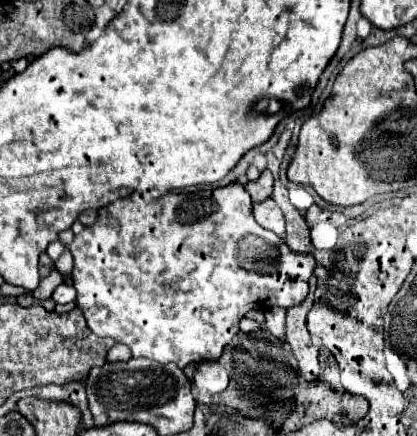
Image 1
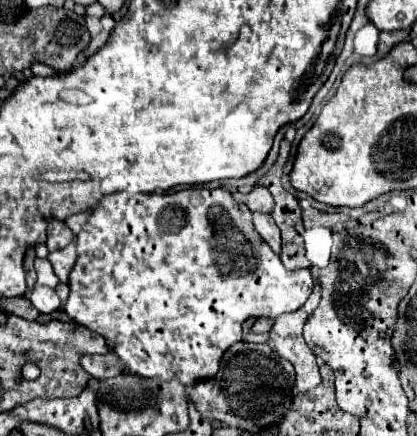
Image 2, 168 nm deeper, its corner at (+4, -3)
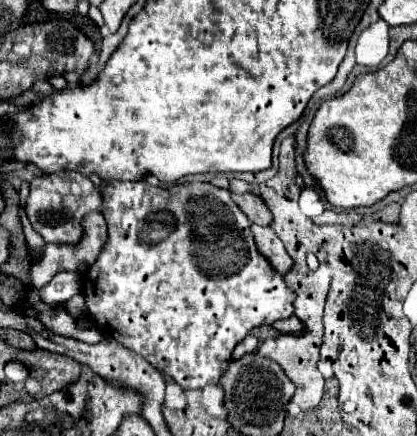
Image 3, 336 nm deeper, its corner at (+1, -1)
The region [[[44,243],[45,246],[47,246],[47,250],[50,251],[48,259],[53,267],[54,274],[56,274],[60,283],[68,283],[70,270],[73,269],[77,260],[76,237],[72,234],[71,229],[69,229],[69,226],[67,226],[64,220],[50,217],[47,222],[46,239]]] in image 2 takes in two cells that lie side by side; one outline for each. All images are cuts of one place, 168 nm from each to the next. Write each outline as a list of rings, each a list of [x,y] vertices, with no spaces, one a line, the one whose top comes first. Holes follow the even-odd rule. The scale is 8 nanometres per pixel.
[[[50,217],[47,222],[45,246],[48,251],[55,251],[68,246],[74,235],[64,220]]]
[[[74,236],[68,246],[50,251],[48,259],[60,283],[68,283],[70,270],[73,269],[77,260],[76,237]]]

